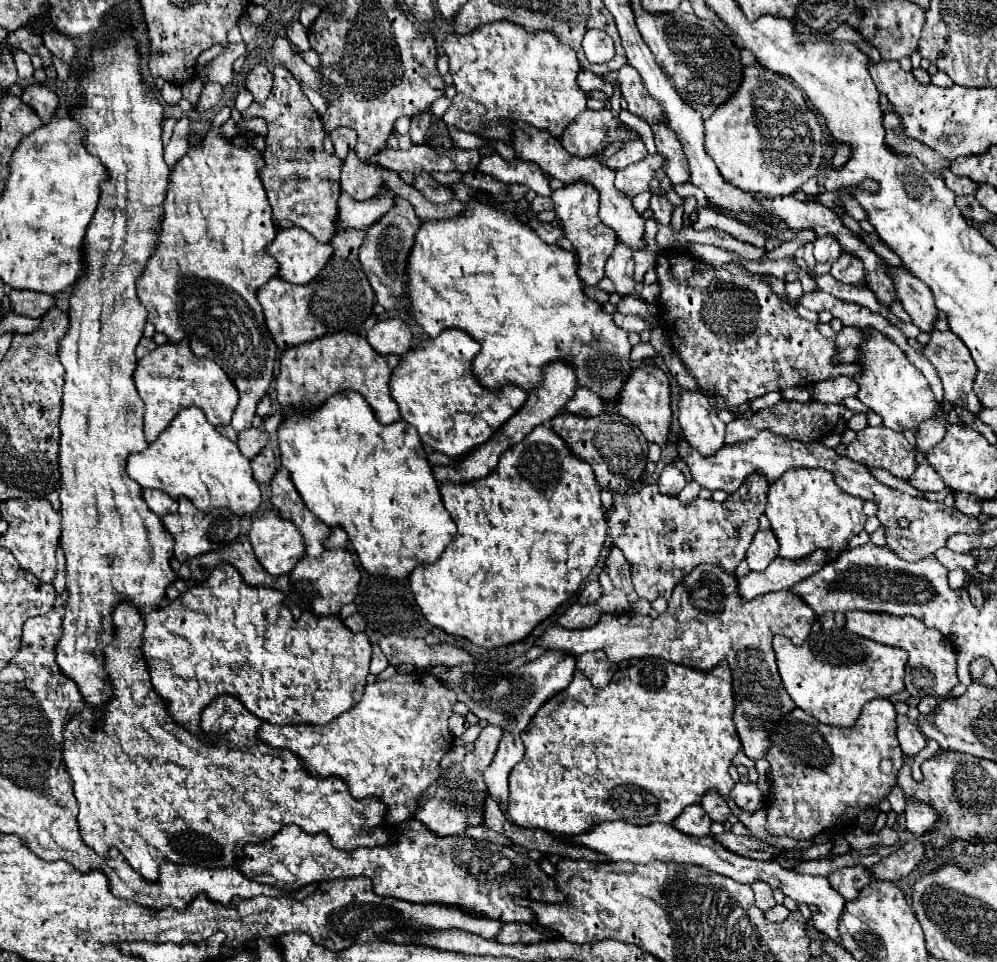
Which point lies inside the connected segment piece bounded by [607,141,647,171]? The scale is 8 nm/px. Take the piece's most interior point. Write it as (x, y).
(632, 152)

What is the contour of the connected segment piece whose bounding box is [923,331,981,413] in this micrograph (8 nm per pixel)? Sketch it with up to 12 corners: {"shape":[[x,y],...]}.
{"shape":[[933,331],[925,357],[957,403],[981,409],[971,389],[975,363],[951,331]]}

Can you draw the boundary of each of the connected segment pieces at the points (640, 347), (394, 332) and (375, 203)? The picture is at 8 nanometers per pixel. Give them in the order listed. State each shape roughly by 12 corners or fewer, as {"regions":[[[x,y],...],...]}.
{"regions":[[[639,343],[632,347],[631,359],[642,360],[657,357],[650,343]],[[385,319],[367,331],[381,355],[403,355],[411,331],[401,319]],[[341,193],[343,227],[367,229],[389,207],[393,193],[355,201]]]}

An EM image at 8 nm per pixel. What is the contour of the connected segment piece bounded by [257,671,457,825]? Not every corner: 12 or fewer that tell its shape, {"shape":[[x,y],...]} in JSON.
{"shape":[[431,673],[367,683],[327,725],[271,725],[311,777],[413,817],[453,745]]}

